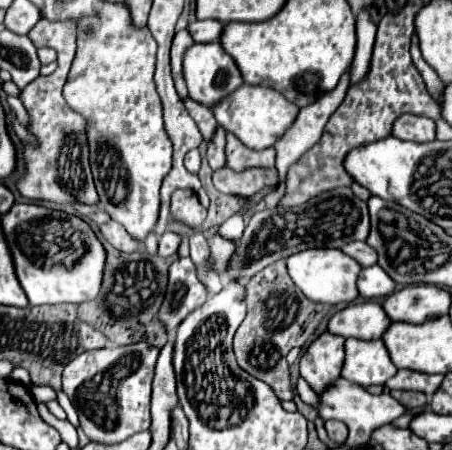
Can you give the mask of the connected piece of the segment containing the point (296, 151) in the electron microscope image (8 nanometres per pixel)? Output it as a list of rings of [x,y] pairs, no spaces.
[[[344,73],[340,83],[336,85],[336,89],[328,91],[328,95],[322,95],[316,103],[300,109],[292,127],[274,145],[276,169],[278,169],[278,177],[280,177],[278,185],[284,183],[290,165],[296,163],[310,147],[314,147],[316,141],[320,141],[326,121],[336,111],[336,107],[340,107],[346,91],[348,91],[348,73]]]

